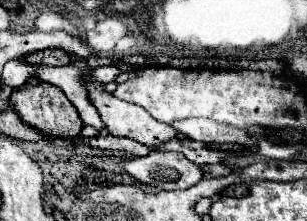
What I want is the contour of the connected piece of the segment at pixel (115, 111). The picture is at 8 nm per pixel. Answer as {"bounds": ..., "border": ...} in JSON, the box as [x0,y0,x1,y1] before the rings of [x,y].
{"bounds":[69,52,185,148],"border":[[[69,52],[69,56],[71,56],[71,66],[77,66],[77,68],[83,72],[83,80],[85,80],[87,96],[89,96],[91,104],[97,108],[97,112],[99,112],[99,116],[101,116],[103,124],[109,128],[109,132],[111,132],[111,134],[115,134],[115,136],[127,136],[127,138],[131,138],[131,140],[137,140],[137,142],[141,142],[141,144],[149,146],[149,148],[157,148],[159,144],[163,144],[163,142],[167,142],[167,140],[173,140],[173,138],[179,138],[179,140],[181,140],[181,138],[185,138],[183,134],[179,134],[177,130],[173,130],[169,124],[157,122],[153,116],[149,116],[149,114],[147,114],[147,110],[145,110],[145,108],[141,108],[141,106],[137,106],[137,104],[129,104],[129,102],[123,102],[123,100],[115,98],[111,92],[107,92],[107,90],[105,90],[103,82],[91,80],[91,76],[89,76],[91,68],[87,66],[87,60],[79,58],[79,56],[77,56],[77,54],[73,54],[73,52]]]}

